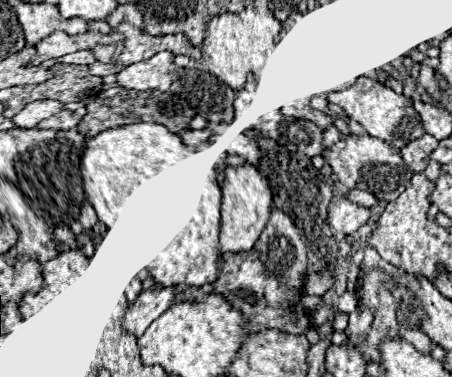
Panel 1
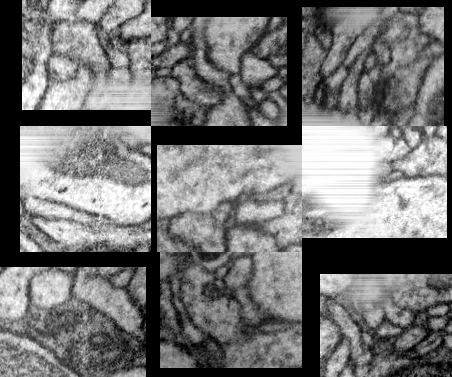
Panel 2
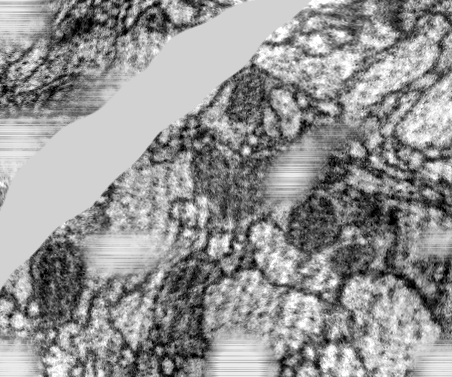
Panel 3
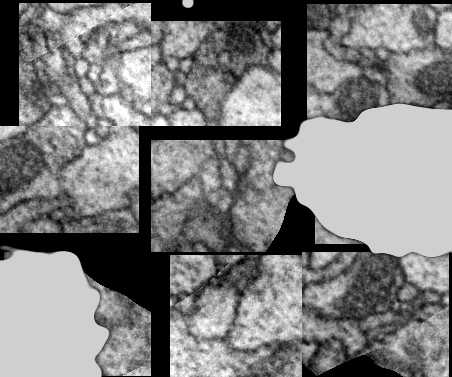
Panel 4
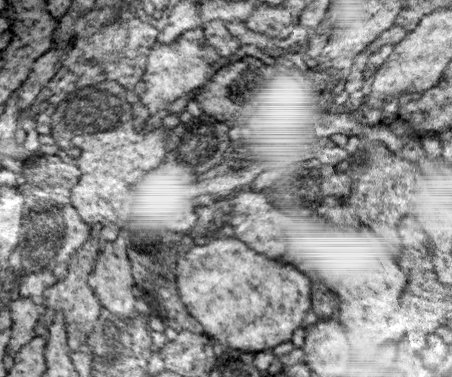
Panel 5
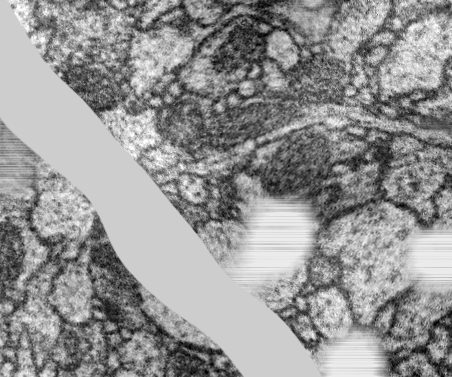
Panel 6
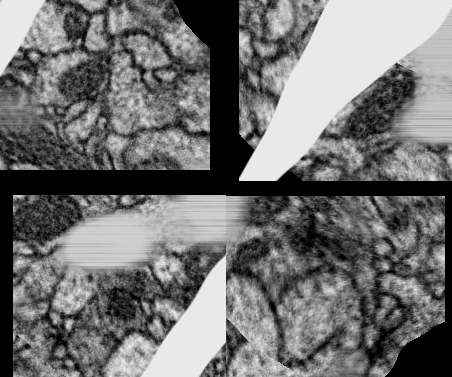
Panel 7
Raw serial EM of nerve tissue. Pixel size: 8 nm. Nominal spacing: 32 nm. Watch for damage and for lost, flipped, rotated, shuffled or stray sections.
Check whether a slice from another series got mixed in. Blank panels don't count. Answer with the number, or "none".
2

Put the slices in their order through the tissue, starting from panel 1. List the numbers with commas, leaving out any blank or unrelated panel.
1, 7, 4, 3, 6, 5

